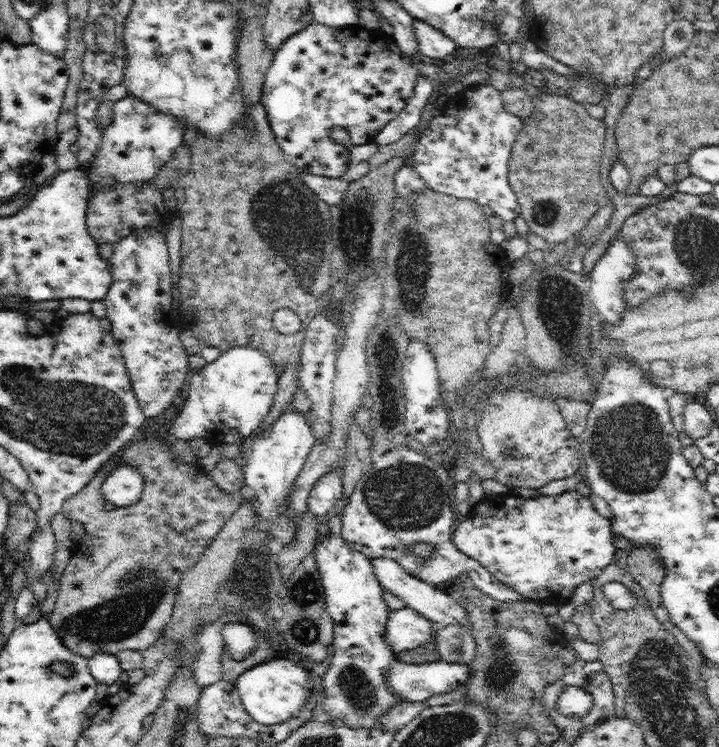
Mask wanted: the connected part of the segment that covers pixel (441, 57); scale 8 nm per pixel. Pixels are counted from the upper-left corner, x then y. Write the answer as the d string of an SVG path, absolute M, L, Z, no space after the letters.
M420 19L414 20L414 35L418 39L419 52L435 63L451 59L459 53L458 46L451 38Z

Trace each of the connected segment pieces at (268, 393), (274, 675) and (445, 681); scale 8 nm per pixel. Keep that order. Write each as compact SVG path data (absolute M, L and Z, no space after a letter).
M235 346L226 352L216 353L213 362L194 371L184 393L184 405L167 436L159 438L166 444L174 440L203 438L211 446L217 444L240 444L262 424L270 413L278 390L278 371L262 349Z
M275 658L246 670L234 684L248 714L264 725L278 724L298 716L314 689L310 685L308 670L292 664L290 660Z
M396 660L387 674L387 686L393 694L398 694L403 701L426 701L432 696L447 694L464 687L470 679L470 666L466 664L449 664L444 661L407 664Z

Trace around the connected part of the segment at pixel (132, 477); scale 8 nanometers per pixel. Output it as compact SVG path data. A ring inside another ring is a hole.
M120 465L111 470L101 486L105 501L118 507L118 511L130 510L140 500L143 488L142 473L132 465Z

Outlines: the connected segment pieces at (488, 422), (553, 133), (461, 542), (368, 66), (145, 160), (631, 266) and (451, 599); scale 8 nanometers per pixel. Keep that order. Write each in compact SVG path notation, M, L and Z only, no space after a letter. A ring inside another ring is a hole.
M508 390L486 400L478 422L481 453L496 469L498 482L509 488L542 488L551 480L574 476L580 466L580 439L567 427L558 404L542 400L526 390Z
M541 92L538 96L532 97L532 102L533 113L529 117L523 119L521 134L518 134L516 143L511 151L510 161L508 162L508 183L514 191L519 206L521 207L521 217L527 222L529 230L544 238L547 243L556 245L560 242L565 242L568 238L576 235L584 226L586 226L586 224L588 224L588 221L593 218L594 214L598 213L598 210L601 210L610 203L600 180L600 161L602 160L603 145L606 138L606 124L604 123L604 119L592 117L582 104L576 102L568 94L566 96L555 96L554 94Z
M576 489L532 499L508 494L486 495L483 501L474 504L452 537L454 546L465 554L467 560L476 559L494 578L521 594L526 601L546 602L557 607L569 601L580 584L596 578L608 564L612 564L614 539L611 519L604 518L589 497L581 495Z
M313 22L304 30L292 34L273 54L263 82L262 104L286 162L301 172L341 178L347 172L350 150L330 137L332 128L344 128L353 145L371 142L388 122L402 112L414 94L416 80L418 70L404 56L393 35L379 29L368 30L360 24L342 30Z
M134 95L114 102L112 124L102 128L103 142L96 159L92 165L82 168L89 179L91 198L93 192L102 187L151 182L183 144L185 129L178 117L160 113Z
M619 230L617 239L609 244L589 275L592 304L598 310L602 324L614 324L622 316L626 306L622 294L628 280L636 274L636 265L632 249L624 242Z
M372 558L372 570L375 577L380 581L380 585L388 589L392 594L404 601L404 606L410 607L416 613L431 620L438 626L458 624L472 629L469 622L468 611L460 605L457 597L446 587L439 587L431 583L424 582L422 579L416 578L414 575L407 573L398 562L391 558Z

